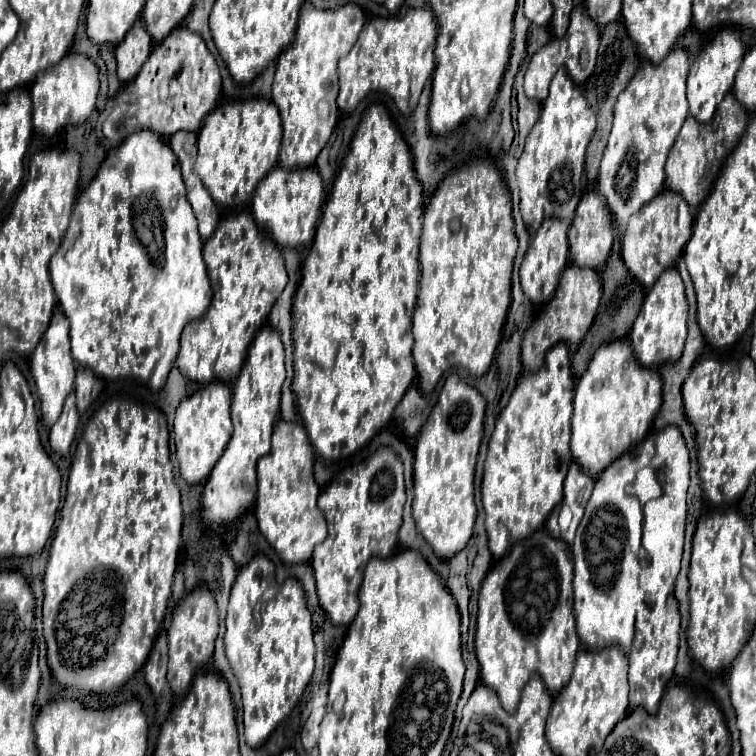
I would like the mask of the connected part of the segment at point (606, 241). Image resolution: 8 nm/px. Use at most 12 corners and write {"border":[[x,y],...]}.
{"border":[[597,190],[583,194],[569,228],[571,262],[601,268],[613,218]]}

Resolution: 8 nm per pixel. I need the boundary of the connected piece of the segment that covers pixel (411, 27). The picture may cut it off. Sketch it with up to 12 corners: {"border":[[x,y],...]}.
{"border":[[433,12],[367,20],[339,60],[339,110],[385,92],[411,116],[435,70]]}

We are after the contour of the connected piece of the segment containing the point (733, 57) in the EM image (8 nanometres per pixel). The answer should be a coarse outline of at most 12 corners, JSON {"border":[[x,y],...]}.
{"border":[[723,28],[693,60],[689,114],[711,122],[745,48]]}

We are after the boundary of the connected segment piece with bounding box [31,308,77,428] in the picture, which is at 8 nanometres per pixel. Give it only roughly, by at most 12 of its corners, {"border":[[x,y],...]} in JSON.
{"border":[[57,308],[31,356],[41,418],[51,428],[73,392],[67,318]]}

